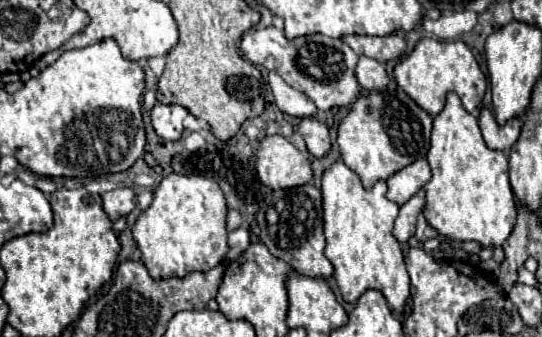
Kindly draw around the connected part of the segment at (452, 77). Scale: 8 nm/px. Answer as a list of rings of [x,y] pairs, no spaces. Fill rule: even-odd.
[[[424,36],[410,56],[406,56],[402,62],[394,68],[394,78],[398,86],[426,112],[436,116],[446,102],[446,92],[456,92],[468,112],[474,112],[480,108],[480,102],[486,92],[486,78],[482,70],[478,68],[478,62],[472,54],[472,50],[462,42],[444,42],[436,38]]]

